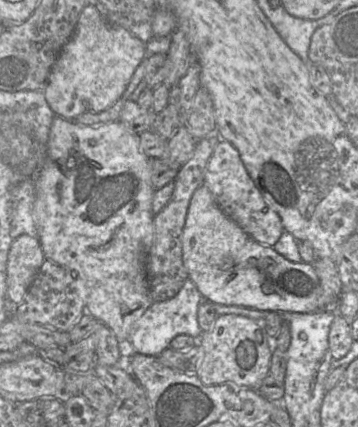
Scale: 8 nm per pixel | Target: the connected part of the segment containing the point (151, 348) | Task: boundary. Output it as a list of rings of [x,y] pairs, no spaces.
[[[189,278],[185,281],[180,291],[171,299],[153,302],[144,314],[136,321],[129,335],[135,353],[146,356],[158,356],[165,349],[171,348],[174,337],[180,334],[190,335],[200,339],[202,330],[198,323],[198,308],[203,297],[198,288]]]

